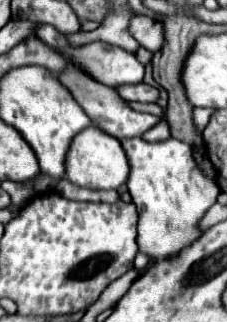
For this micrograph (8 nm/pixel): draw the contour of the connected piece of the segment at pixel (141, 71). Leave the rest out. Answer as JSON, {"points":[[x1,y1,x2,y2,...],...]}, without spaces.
{"points":[[95,41,83,47,71,47,63,51,75,65,85,67,89,75,109,87,121,87,129,83,141,83,145,77,145,67,137,57,121,47]]}

